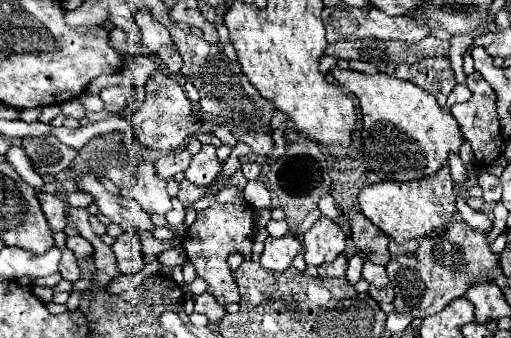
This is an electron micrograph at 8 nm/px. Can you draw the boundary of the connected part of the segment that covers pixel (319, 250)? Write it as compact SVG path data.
M320 217L308 231L304 231L304 259L308 265L320 267L334 261L346 247L346 235L338 223Z

